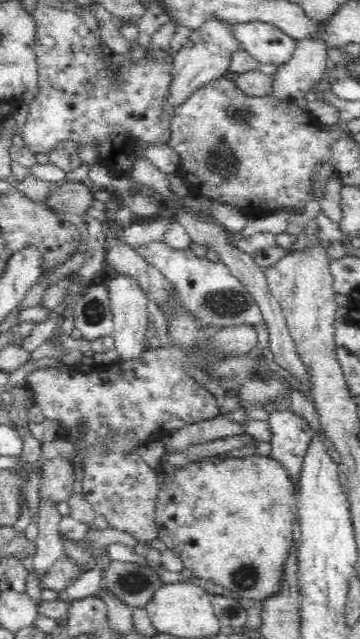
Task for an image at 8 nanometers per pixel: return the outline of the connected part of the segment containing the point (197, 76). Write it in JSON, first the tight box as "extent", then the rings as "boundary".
{"extent":[163,19,241,120],"boundary":[[[209,19],[205,25],[194,29],[186,42],[182,45],[181,49],[174,56],[172,82],[169,82],[168,94],[164,95],[163,112],[168,115],[169,120],[173,120],[174,112],[179,105],[185,103],[190,95],[195,91],[199,91],[201,87],[205,87],[207,83],[211,83],[214,79],[219,79],[221,76],[229,75],[229,66],[231,56],[234,51],[241,49],[241,44],[238,39],[233,37],[230,30],[231,25],[224,21],[217,21],[216,19]]]}

